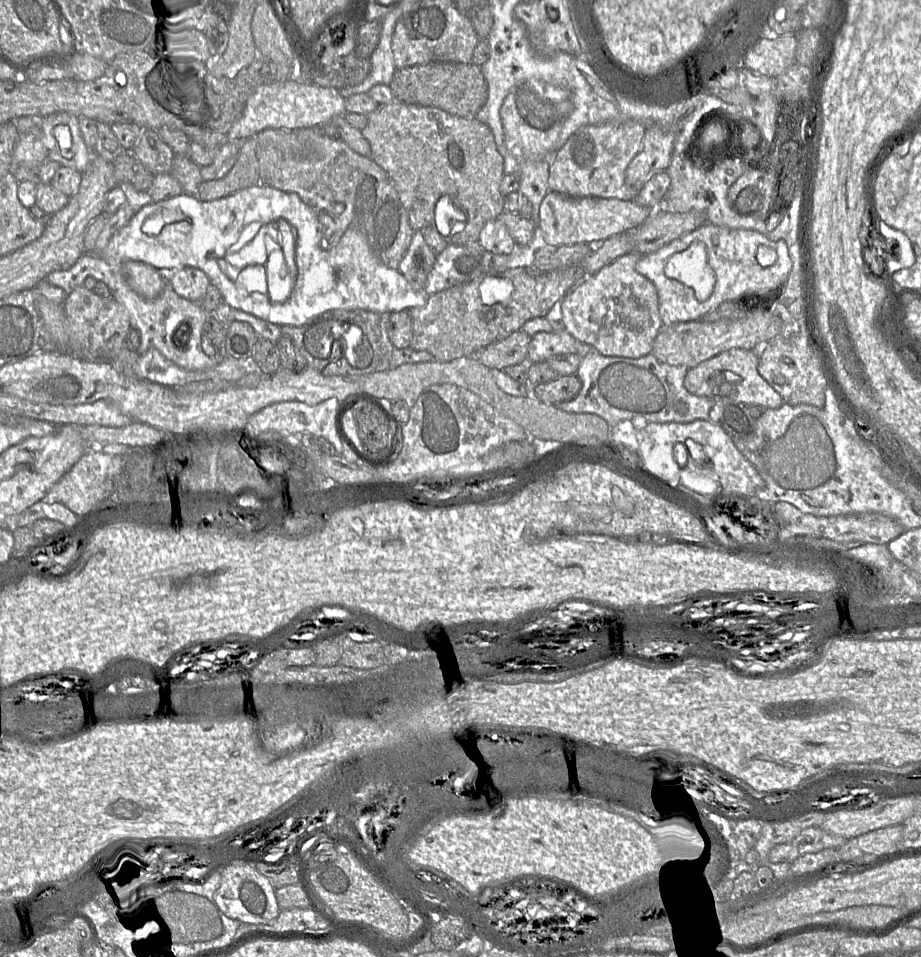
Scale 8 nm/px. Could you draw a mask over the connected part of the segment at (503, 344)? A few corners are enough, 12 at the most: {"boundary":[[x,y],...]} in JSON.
{"boundary":[[518,330],[474,356],[490,369],[527,363],[530,335]]}

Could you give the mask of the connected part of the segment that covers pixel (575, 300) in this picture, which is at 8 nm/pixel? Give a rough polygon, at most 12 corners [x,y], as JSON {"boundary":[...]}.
{"boundary":[[629,252],[559,303],[563,329],[603,356],[651,353],[663,324]]}

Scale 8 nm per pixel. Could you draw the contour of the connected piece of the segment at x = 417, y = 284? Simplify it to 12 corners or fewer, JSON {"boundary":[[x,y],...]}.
{"boundary":[[415,231],[398,270],[423,291],[437,254]]}

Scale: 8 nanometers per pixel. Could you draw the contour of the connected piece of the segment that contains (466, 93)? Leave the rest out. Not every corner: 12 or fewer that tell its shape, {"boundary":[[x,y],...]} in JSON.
{"boundary":[[473,63],[396,69],[399,102],[476,117],[488,98]]}

